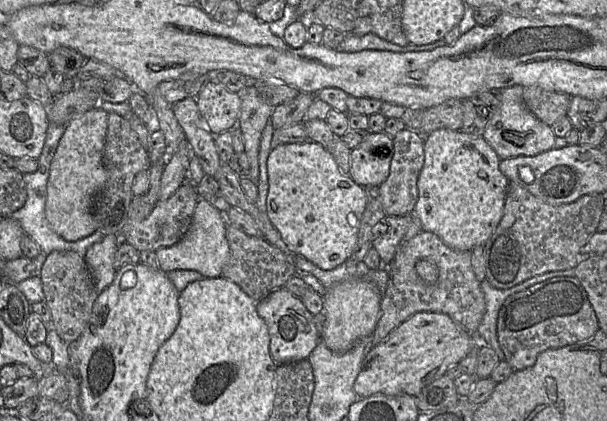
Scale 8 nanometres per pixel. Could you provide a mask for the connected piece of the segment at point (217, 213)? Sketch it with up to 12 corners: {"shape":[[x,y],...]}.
{"shape":[[200,198],[159,269],[219,277],[230,255],[224,214]]}

